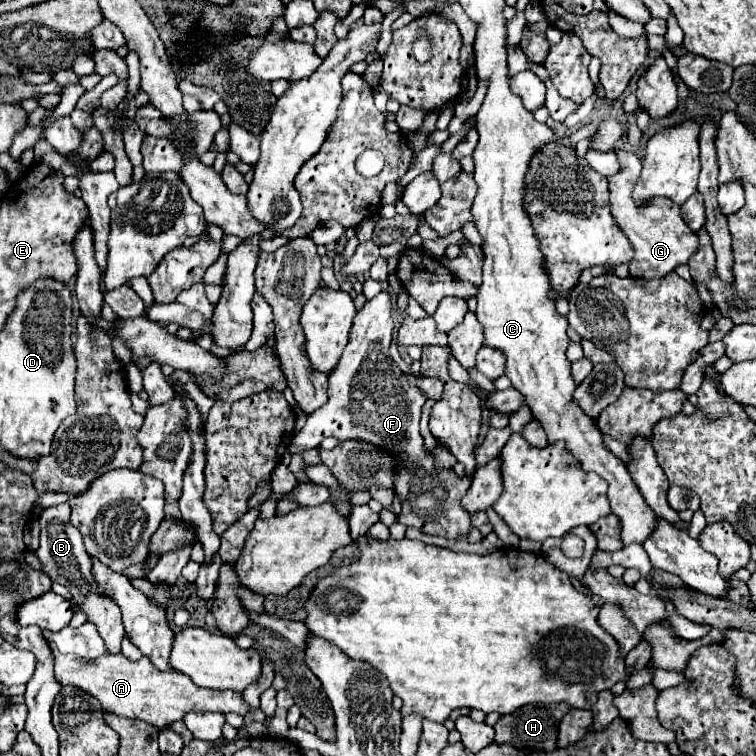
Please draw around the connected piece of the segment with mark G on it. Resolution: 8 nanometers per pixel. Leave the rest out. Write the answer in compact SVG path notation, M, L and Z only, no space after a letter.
M618 151L618 161L622 165L622 169L616 175L608 177L608 183L610 183L610 199L612 199L614 217L618 219L618 225L628 235L628 239L632 241L632 247L636 251L632 261L628 263L630 277L636 277L636 279L666 277L678 265L686 265L688 259L692 257L692 253L696 253L698 235L684 223L684 219L680 215L680 207L674 205L670 199L664 199L664 197L652 199L650 205L638 207L632 199L632 189L640 175L640 169L642 169L640 159L634 153Z

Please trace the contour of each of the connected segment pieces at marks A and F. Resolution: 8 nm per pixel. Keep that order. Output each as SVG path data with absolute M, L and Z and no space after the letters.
M58 651L54 653L56 653L54 676L57 681L90 691L90 695L100 699L102 707L108 713L128 719L140 719L158 729L166 729L168 725L180 721L192 709L218 711L218 713L232 711L238 715L246 715L250 711L250 705L242 699L240 691L230 691L230 689L216 691L216 689L194 687L194 683L190 683L186 675L172 669L160 671L146 657L142 657L140 661L128 661L122 653L118 653L118 655L102 655L90 661L75 654L62 654Z
M386 291L356 313L350 329L350 341L340 357L338 367L328 377L328 401L306 419L306 425L290 441L290 455L306 449L320 447L324 437L338 441L358 439L382 447L394 455L394 491L402 501L402 513L398 521L406 527L416 527L428 535L440 535L446 539L464 539L470 529L470 515L462 511L460 499L470 487L468 477L458 477L452 469L436 469L434 457L424 447L420 435L420 411L426 403L426 395L420 387L408 383L396 361L392 361L388 349L394 333L392 303Z

